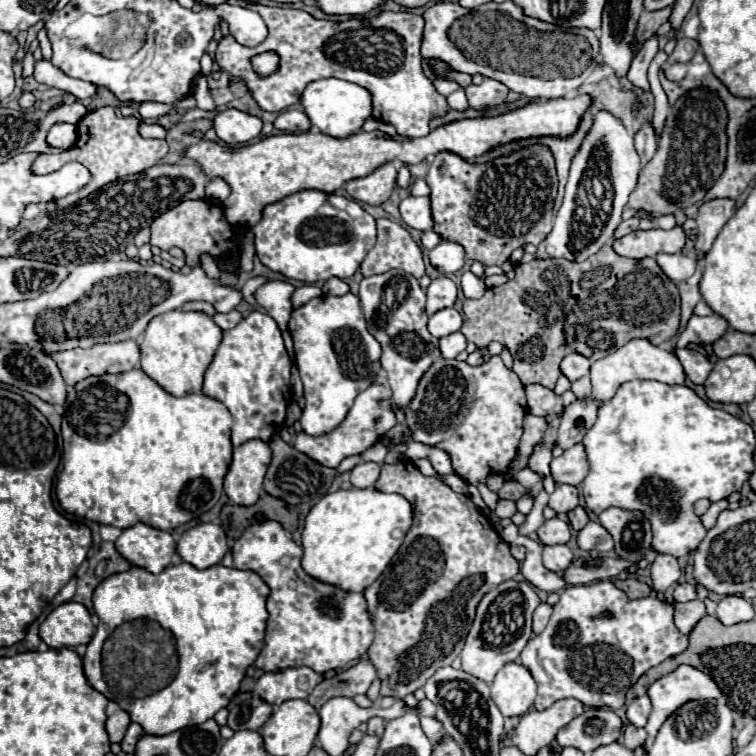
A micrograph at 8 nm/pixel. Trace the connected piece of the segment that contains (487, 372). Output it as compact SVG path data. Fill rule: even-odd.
M498 355L478 367L440 359L420 379L416 397L404 413L414 441L446 451L456 475L480 485L488 481L488 475L510 471L518 457L528 403L520 377Z

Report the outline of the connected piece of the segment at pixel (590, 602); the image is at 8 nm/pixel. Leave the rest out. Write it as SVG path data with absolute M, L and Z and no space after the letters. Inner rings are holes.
M612 581L566 587L546 629L528 641L520 655L538 683L534 707L544 711L558 699L574 697L586 707L620 709L626 691L640 675L688 647L688 637L676 629L672 613L674 607L656 595L628 601ZM604 611L614 613L616 619L594 619Z

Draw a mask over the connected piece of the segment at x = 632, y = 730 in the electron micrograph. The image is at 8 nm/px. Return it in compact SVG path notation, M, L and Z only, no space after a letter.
M628 725L628 727L626 727L626 731L624 731L624 745L626 745L628 749L642 747L644 739L646 739L646 731L644 731L644 729L638 729L638 727L634 727L634 725Z

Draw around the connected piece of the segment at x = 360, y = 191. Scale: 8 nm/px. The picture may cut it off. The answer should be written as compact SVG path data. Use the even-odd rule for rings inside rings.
M394 163L382 165L368 177L360 177L356 181L346 183L346 191L352 199L368 203L368 205L382 205L390 199L394 187L396 187L396 167Z

